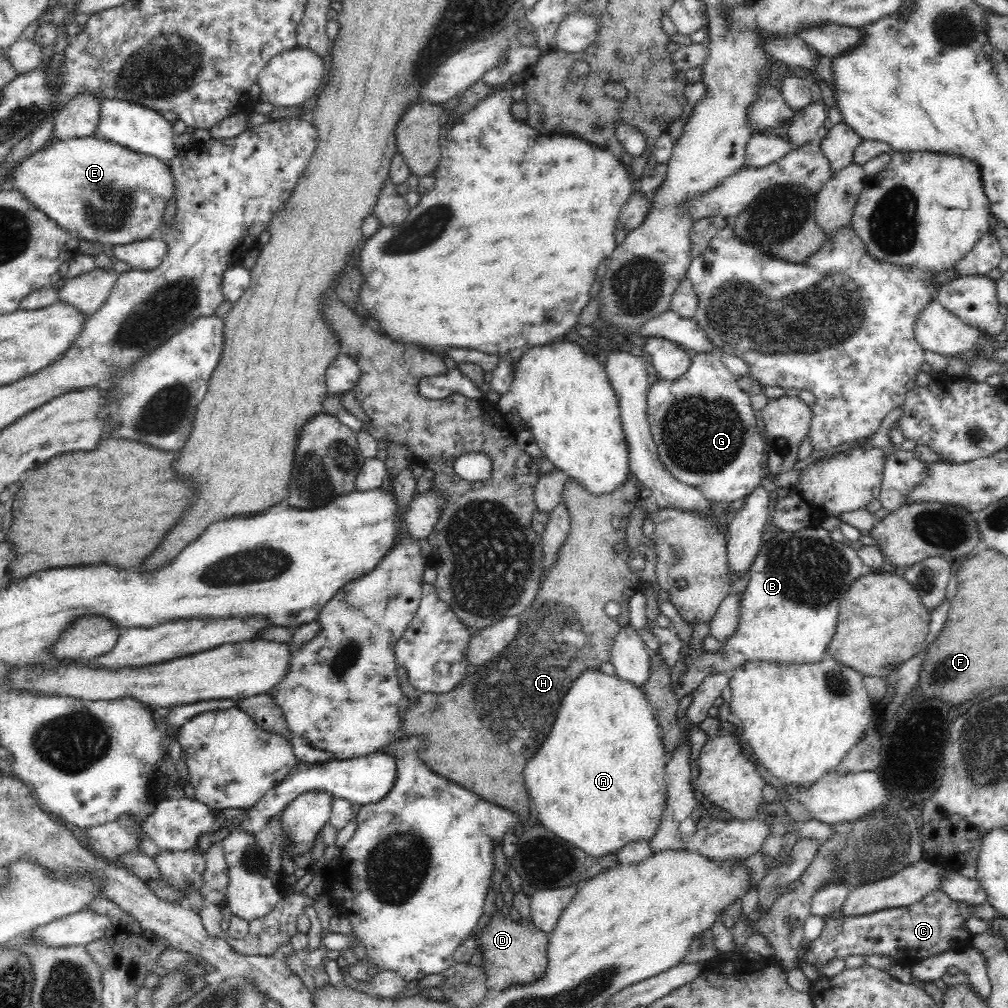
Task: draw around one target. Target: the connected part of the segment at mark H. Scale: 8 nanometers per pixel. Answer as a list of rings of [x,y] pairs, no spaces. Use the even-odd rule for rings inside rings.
[[[632,474],[617,491],[611,492],[610,495],[594,496],[582,489],[574,479],[569,479],[563,486],[563,502],[568,509],[571,524],[569,537],[562,545],[553,567],[542,578],[541,587],[528,610],[519,614],[522,628],[514,644],[510,644],[510,648],[506,648],[506,652],[502,652],[498,660],[494,659],[490,664],[486,664],[486,668],[482,666],[476,670],[476,674],[467,674],[466,680],[452,692],[420,693],[416,702],[410,704],[408,710],[402,713],[402,730],[399,737],[420,734],[426,738],[428,744],[420,748],[418,758],[424,760],[432,772],[454,780],[456,784],[462,784],[462,788],[470,788],[470,792],[490,804],[512,811],[520,824],[531,816],[528,804],[530,797],[525,788],[525,778],[522,778],[524,766],[534,756],[534,752],[538,752],[544,738],[550,734],[560,702],[572,682],[578,680],[584,672],[598,672],[603,664],[611,663],[614,638],[618,630],[629,622],[630,612],[626,604],[632,596],[628,594],[628,588],[632,584],[632,572],[629,565],[631,552],[625,545],[625,538],[630,513],[639,498],[637,482]],[[610,601],[619,602],[622,606],[621,613],[614,618],[604,611],[604,606]],[[494,694],[508,696],[494,702]]]

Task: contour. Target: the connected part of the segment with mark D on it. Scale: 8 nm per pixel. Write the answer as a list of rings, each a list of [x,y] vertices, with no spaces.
[[[495,908],[486,927],[473,937],[477,940],[475,950],[481,952],[478,967],[486,977],[486,990],[500,992],[510,984],[528,984],[542,976],[546,970],[546,944],[549,936],[522,917],[514,920],[508,916],[508,912]]]

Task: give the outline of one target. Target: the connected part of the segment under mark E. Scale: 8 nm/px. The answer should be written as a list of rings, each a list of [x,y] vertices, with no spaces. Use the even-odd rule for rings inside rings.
[[[84,137],[54,141],[42,147],[14,169],[6,188],[19,193],[50,220],[78,239],[93,244],[126,245],[157,235],[168,202],[176,196],[174,178],[169,166],[159,158],[139,155],[128,148],[104,139]]]

